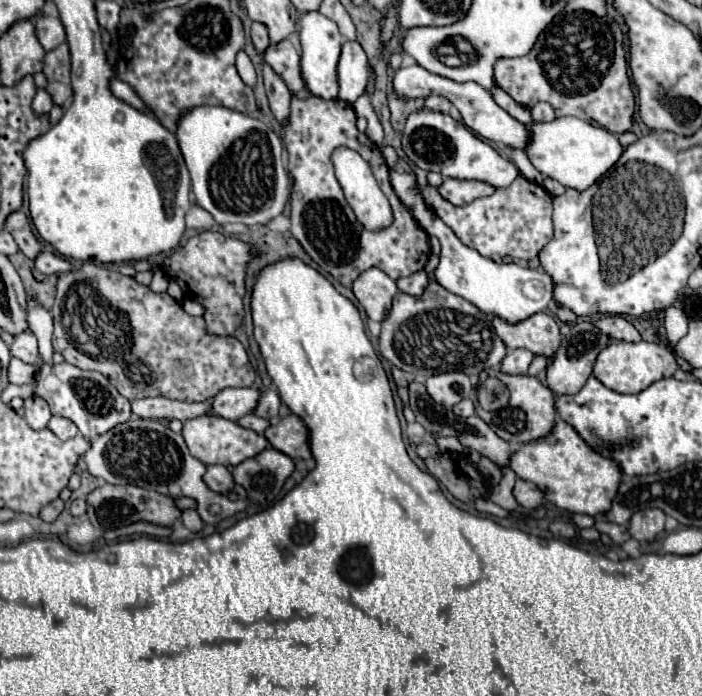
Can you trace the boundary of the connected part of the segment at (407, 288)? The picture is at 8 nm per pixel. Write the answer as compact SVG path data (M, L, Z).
M425 270L415 272L415 274L407 276L407 278L399 278L397 280L399 290L405 292L405 294L411 294L411 296L421 296L423 290L427 288L427 284L429 284L429 276L427 276Z

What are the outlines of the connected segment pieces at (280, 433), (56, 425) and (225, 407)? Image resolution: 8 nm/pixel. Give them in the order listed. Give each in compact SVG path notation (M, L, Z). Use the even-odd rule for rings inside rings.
M287 414L277 424L271 424L263 436L279 452L283 452L291 458L309 460L313 456L311 446L309 446L309 430L307 430L305 422L295 414Z
M53 416L47 424L47 428L59 438L59 440L69 440L73 436L79 434L77 426L71 422L71 420L65 420L65 418L59 418L59 416Z
M225 388L213 398L211 414L223 416L227 420L239 420L257 408L261 392L257 388Z

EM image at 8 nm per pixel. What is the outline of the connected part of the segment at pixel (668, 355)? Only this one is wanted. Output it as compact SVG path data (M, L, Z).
M611 342L605 350L599 352L595 368L593 368L593 376L615 392L637 394L637 392L645 390L647 386L651 386L653 382L665 378L667 372L671 378L677 368L679 368L679 364L677 364L671 348L665 348L659 344L649 344L649 342Z

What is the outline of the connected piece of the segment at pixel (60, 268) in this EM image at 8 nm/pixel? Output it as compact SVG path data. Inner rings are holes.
M43 250L35 258L35 268L43 274L63 274L63 272L71 270L71 264L65 258L61 258L49 250Z

